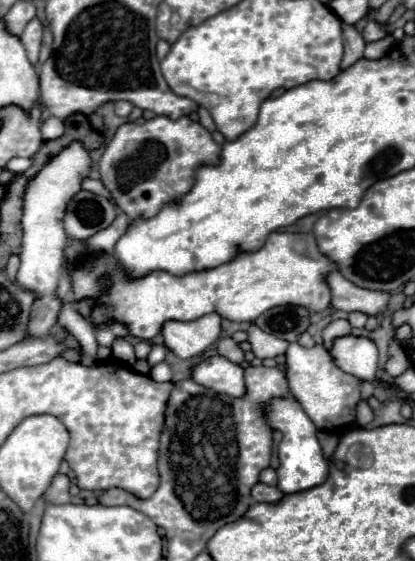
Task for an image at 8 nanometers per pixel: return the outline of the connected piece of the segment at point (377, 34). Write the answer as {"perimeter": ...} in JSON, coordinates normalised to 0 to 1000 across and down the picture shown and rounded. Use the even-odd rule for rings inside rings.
{"perimeter":[[[887,37],[887,45],[877,48],[877,73],[911,73],[911,70],[920,70],[920,66],[930,66],[930,55],[906,41],[906,37]]]}

